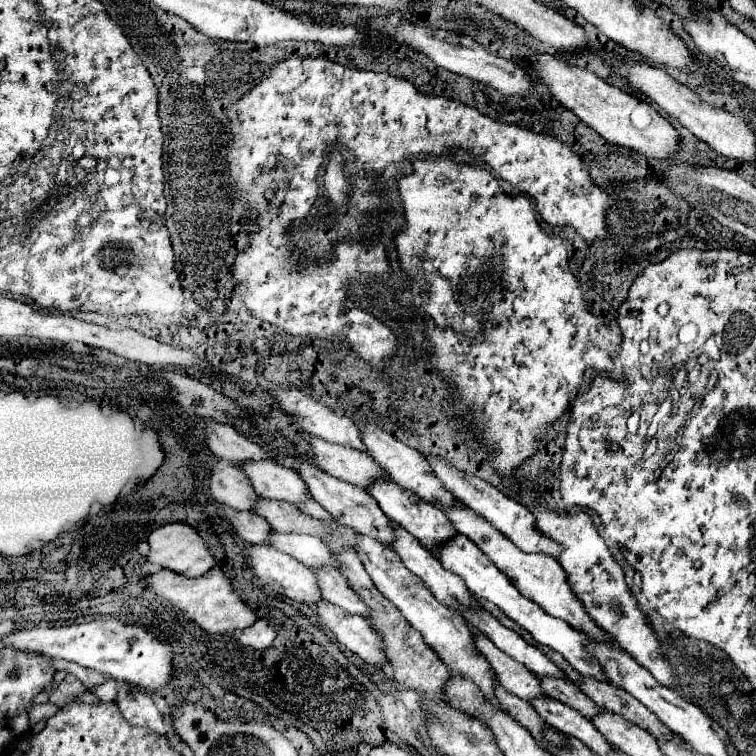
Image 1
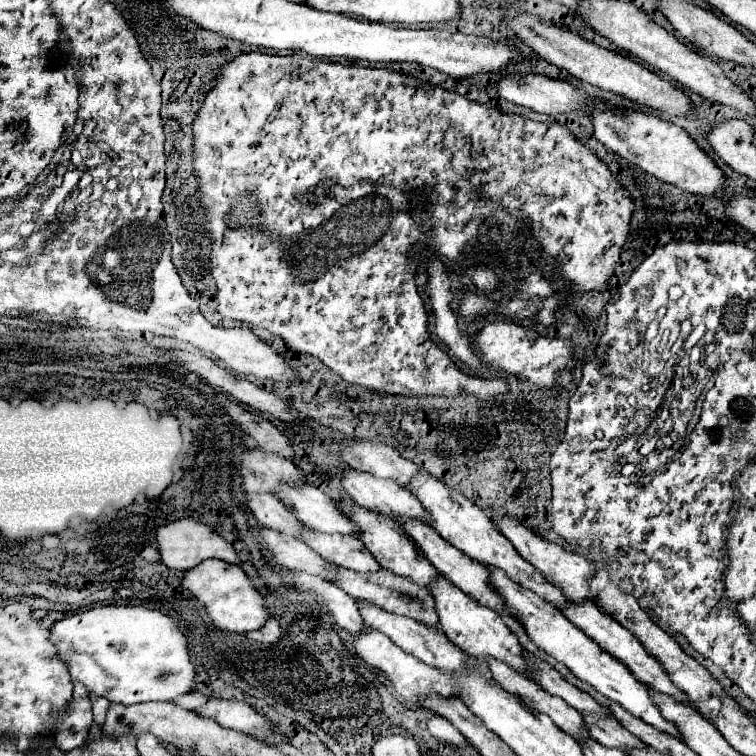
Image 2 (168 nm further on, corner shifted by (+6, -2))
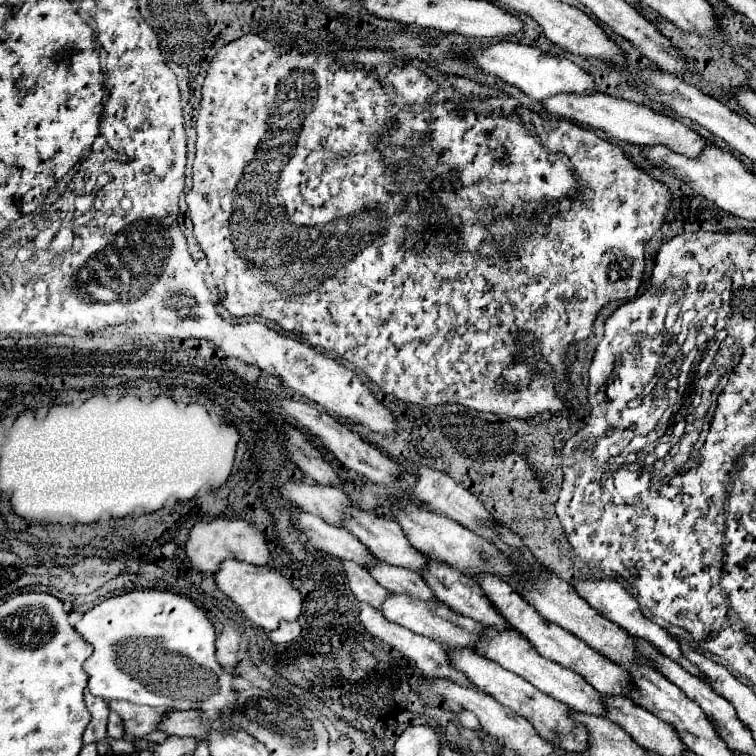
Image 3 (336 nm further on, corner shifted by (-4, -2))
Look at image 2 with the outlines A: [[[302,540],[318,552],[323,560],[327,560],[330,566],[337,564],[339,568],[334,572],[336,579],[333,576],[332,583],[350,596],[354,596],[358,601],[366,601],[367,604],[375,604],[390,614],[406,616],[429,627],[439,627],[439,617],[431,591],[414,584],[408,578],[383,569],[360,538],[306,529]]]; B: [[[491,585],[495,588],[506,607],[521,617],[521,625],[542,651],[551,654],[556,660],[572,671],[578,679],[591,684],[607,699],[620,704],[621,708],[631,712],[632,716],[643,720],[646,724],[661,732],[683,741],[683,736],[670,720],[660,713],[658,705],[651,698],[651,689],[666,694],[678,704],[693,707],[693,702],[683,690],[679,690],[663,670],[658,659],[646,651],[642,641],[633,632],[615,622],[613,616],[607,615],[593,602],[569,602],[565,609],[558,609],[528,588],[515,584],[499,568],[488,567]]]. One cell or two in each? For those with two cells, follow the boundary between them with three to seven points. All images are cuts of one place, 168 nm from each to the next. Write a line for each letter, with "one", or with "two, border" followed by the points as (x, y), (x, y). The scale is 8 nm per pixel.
A: two, border (339, 567), (361, 572), (373, 572), (383, 569)
B: two, border (561, 609), (571, 621), (610, 654), (619, 659), (636, 678), (641, 680), (650, 689)

